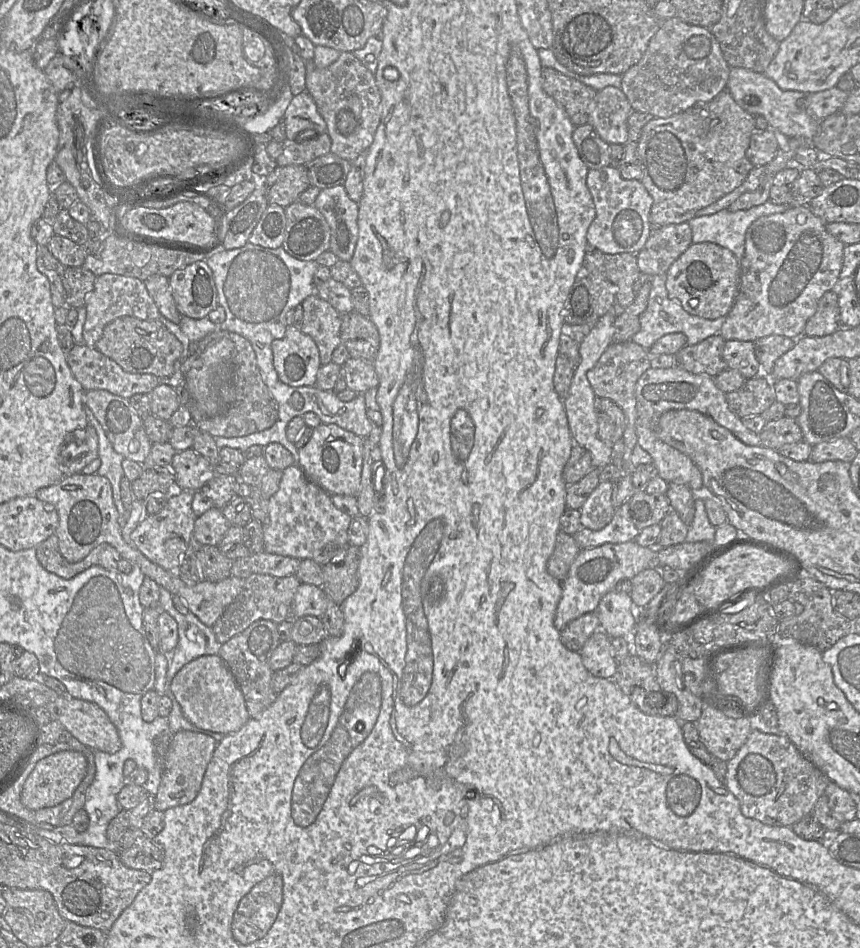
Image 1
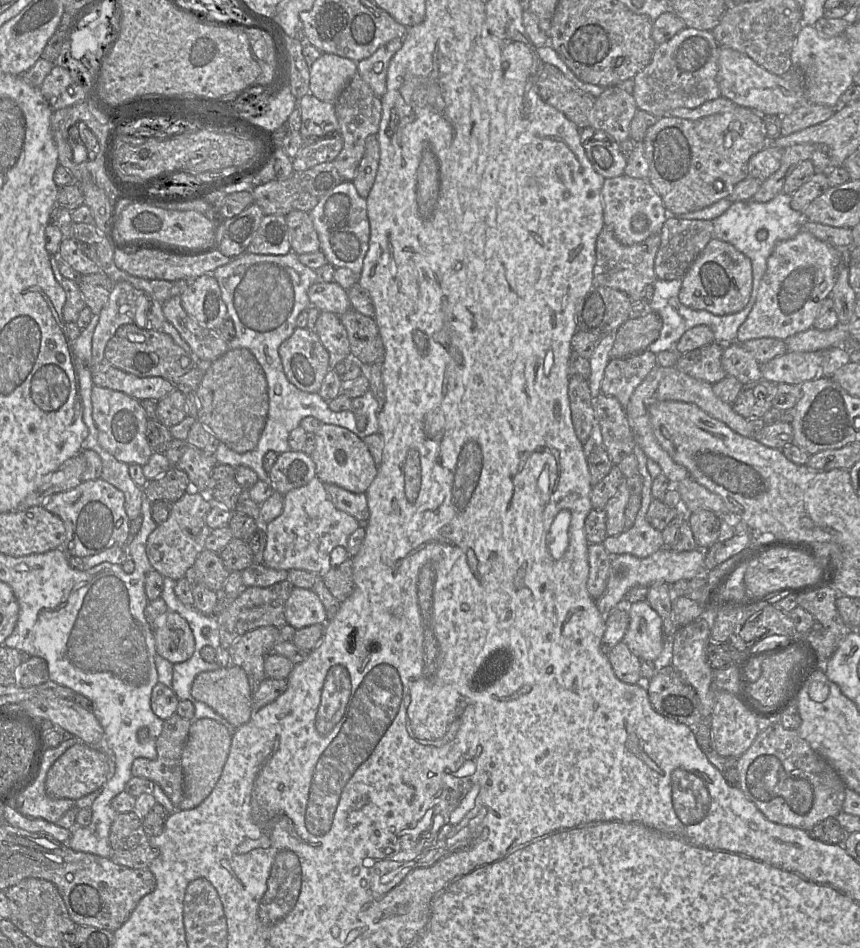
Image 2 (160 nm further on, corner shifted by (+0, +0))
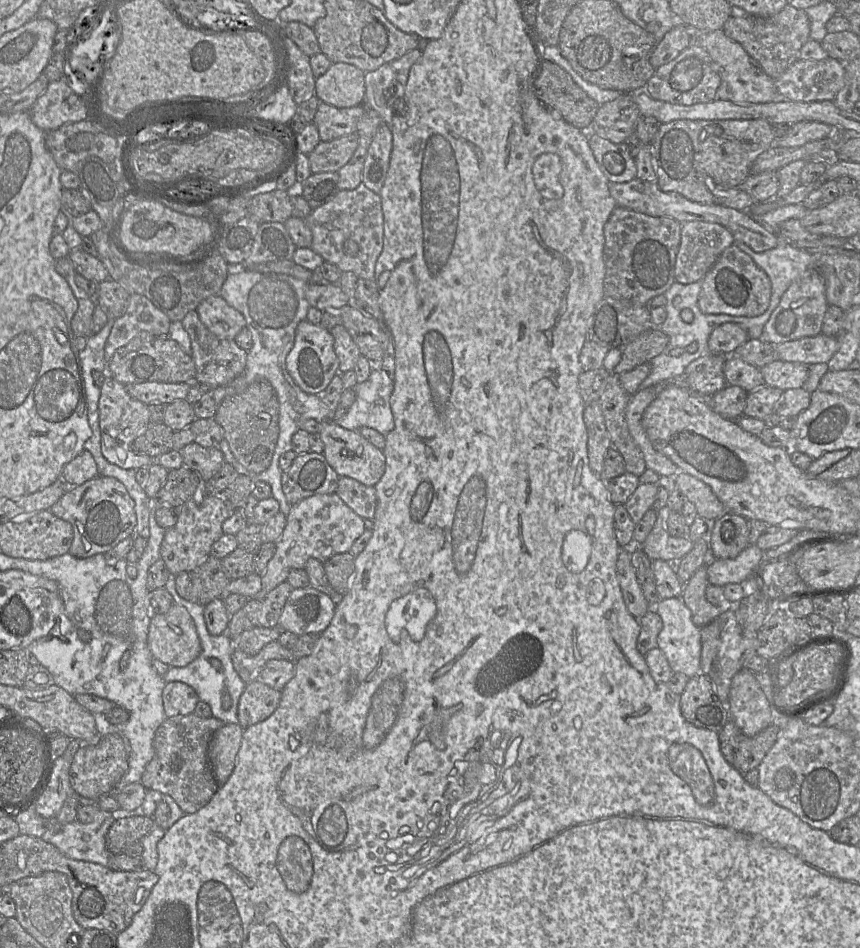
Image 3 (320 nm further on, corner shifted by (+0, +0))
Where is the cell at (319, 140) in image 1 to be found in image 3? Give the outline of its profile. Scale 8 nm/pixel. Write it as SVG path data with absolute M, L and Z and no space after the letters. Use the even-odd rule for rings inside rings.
M356 133L329 142L320 141L308 155L312 173L338 172L353 156L358 141Z

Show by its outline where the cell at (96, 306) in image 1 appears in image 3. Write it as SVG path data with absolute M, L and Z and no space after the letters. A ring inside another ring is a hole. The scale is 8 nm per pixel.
M130 294L125 313L117 318L105 344L105 361L108 363L115 351L125 346L140 333L168 336L171 320L150 300L140 294Z

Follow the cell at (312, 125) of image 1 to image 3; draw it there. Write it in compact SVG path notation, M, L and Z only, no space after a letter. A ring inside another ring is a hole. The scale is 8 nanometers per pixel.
M320 101L312 123L318 129L320 141L329 142L356 133L357 124L364 112L365 106L362 104L337 108Z

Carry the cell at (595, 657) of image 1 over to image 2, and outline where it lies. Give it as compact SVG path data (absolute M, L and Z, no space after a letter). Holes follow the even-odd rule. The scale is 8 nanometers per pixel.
M619 642L607 653L616 677L626 684L641 684L641 660L624 642Z

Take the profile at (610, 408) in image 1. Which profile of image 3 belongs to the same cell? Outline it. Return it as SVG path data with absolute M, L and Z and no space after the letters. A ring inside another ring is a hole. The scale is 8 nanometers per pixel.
M611 373L599 398L605 425L614 447L625 461L626 472L641 476L647 469L642 453L630 435L625 412L629 395L621 386L619 375Z

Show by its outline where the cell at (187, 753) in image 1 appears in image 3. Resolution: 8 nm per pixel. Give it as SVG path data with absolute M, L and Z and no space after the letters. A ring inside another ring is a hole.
M225 723L212 736L208 745L208 760L221 787L232 774L244 729L239 723Z

